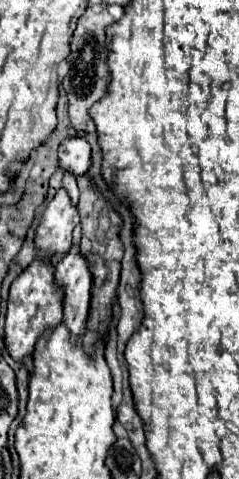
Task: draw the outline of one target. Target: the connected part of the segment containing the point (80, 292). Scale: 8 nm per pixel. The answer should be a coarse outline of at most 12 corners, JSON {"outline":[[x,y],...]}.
{"outline":[[65,254],[55,280],[65,286],[63,322],[81,336],[91,308],[91,264]]}

